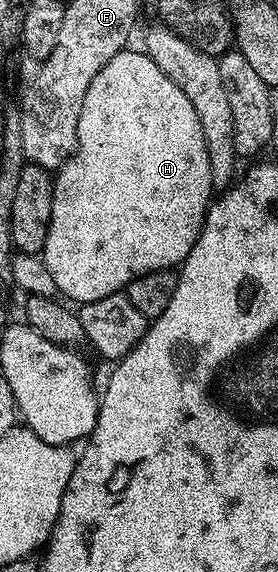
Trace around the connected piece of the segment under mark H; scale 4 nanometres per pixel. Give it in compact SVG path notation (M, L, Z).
M124 50L117 53L101 68L97 76L93 78L93 82L89 83L89 88L85 92L84 106L81 108L83 119L77 122L75 150L70 155L69 162L63 164L54 177L53 210L41 257L47 263L50 273L53 274L58 295L68 301L76 300L71 302L79 306L97 302L101 298L109 298L114 292L123 292L127 285L150 272L166 272L182 265L184 258L189 254L189 250L193 250L201 234L203 219L207 216L208 207L213 199L209 150L193 102L159 69L157 62L153 62L146 51L138 51Z

